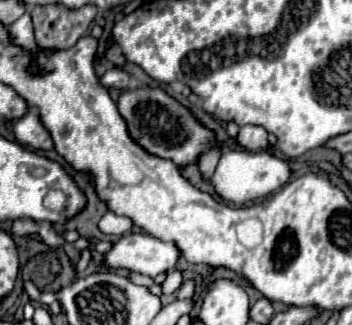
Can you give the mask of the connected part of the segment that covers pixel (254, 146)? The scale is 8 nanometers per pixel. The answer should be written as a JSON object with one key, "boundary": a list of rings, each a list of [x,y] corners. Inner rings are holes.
{"boundary":[[[244,125],[244,127],[240,127],[240,133],[234,141],[236,141],[236,145],[240,145],[248,151],[266,149],[268,147],[268,131],[262,125]]]}

